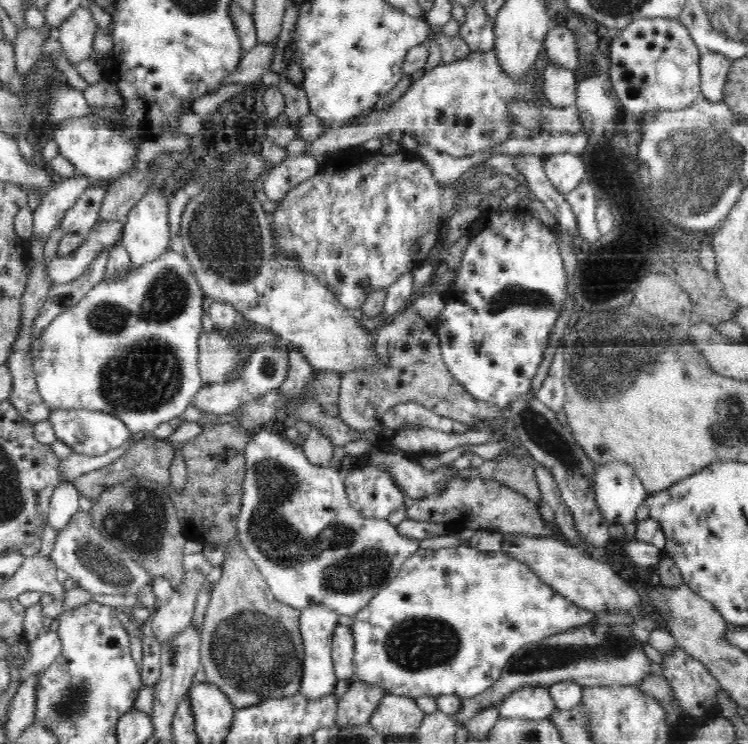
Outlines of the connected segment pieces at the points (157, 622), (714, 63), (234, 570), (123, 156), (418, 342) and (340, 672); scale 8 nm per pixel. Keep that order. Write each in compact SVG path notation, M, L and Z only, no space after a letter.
M197 570L186 571L184 579L183 586L174 592L171 600L153 610L148 621L152 627L152 636L160 644L172 636L182 634L190 626L198 593L207 583L206 574Z
M714 51L700 56L701 96L706 97L708 102L723 101L724 86L728 71L732 67L732 61L732 59Z
M232 541L225 549L221 576L212 589L200 631L201 669L206 674L206 681L216 685L236 709L262 702L260 696L272 698L274 692L282 697L295 695L300 690L305 655L299 631L300 610L278 601L272 595L255 562L241 545L234 547Z
M96 116L67 119L54 129L53 138L58 151L76 167L78 174L96 179L98 183L114 180L141 164L136 162L138 140L128 139L124 131L114 129Z
M413 303L387 319L374 335L376 364L372 368L360 368L341 375L338 416L352 430L365 431L380 425L387 410L405 402L420 404L436 414L467 425L486 419L494 421L494 428L504 423L506 410L478 400L450 374L433 323L422 319L414 311Z
M338 625L332 636L332 660L335 675L338 679L353 679L353 660L355 652L355 640L351 627Z

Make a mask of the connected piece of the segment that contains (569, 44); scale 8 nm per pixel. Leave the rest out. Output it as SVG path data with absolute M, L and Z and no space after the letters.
M566 26L552 28L544 40L546 60L573 71L578 66L578 46L574 34Z

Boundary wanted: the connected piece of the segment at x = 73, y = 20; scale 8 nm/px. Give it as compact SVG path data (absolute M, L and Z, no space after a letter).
M78 8L60 26L56 38L70 62L82 62L92 54L97 24L88 8Z

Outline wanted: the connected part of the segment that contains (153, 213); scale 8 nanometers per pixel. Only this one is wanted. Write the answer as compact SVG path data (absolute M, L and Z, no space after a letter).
M152 190L136 203L136 206L128 213L124 221L121 246L128 252L131 263L142 266L146 262L156 260L164 252L169 250L170 225L168 223L168 205L166 197L159 190Z

